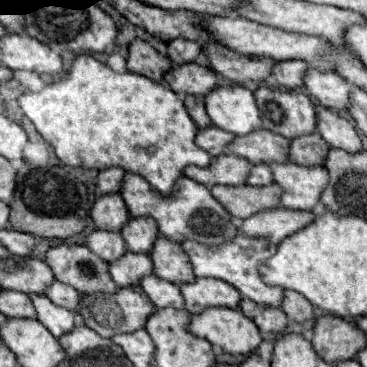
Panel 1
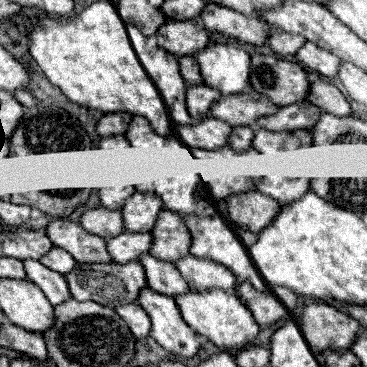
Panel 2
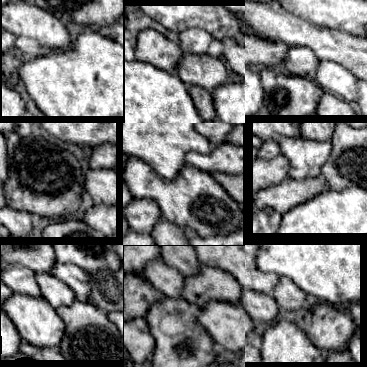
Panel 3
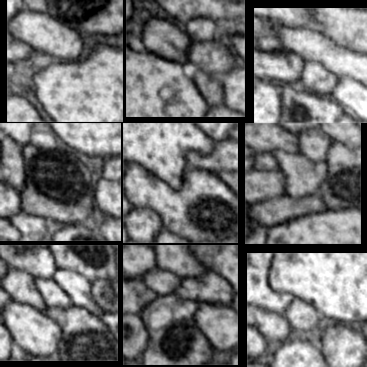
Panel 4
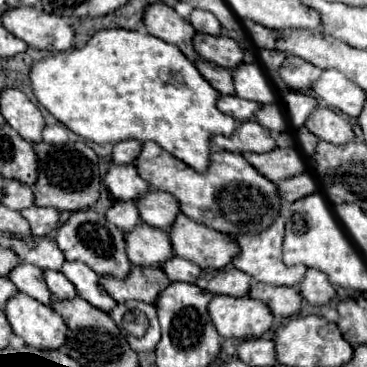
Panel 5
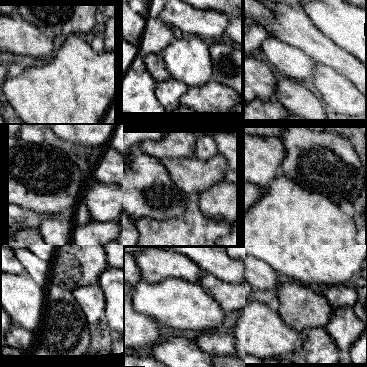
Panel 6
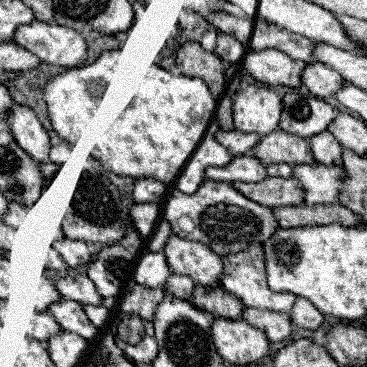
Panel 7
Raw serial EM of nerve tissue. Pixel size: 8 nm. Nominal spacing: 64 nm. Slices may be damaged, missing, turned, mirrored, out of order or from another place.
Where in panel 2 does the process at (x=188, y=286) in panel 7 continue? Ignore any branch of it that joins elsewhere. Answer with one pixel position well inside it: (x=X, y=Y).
(x=162, y=276)

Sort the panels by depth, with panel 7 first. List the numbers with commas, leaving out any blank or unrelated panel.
7, 5, 4, 3, 1, 6, 2

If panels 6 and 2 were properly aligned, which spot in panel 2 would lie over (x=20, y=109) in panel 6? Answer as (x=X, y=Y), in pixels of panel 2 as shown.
(x=53, y=73)

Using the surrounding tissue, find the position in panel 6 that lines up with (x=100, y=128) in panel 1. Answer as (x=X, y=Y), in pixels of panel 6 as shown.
(x=84, y=114)

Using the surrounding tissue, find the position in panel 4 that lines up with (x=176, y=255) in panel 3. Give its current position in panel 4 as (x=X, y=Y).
(x=164, y=255)

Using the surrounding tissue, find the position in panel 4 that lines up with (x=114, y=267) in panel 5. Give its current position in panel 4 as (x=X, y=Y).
(x=111, y=282)

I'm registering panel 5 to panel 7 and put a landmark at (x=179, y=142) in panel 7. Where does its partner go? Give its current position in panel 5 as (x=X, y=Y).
(x=160, y=103)

